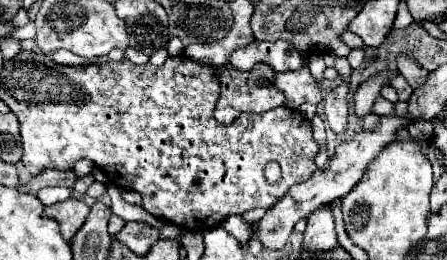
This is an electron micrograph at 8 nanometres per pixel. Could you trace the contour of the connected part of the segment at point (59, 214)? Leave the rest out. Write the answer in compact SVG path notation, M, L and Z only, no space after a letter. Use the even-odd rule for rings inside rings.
M68 198L64 202L58 202L58 204L52 204L52 206L44 208L46 216L60 224L60 232L62 232L62 238L66 242L82 226L84 218L88 216L88 210L90 210L88 204L84 200L76 200L76 198Z

